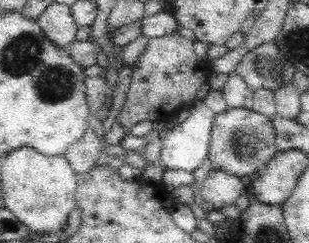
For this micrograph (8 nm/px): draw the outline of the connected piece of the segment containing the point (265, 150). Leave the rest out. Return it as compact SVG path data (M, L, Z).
M227 107L214 116L210 132L208 158L216 169L235 176L247 176L262 170L279 153L275 125L271 117L248 108Z

